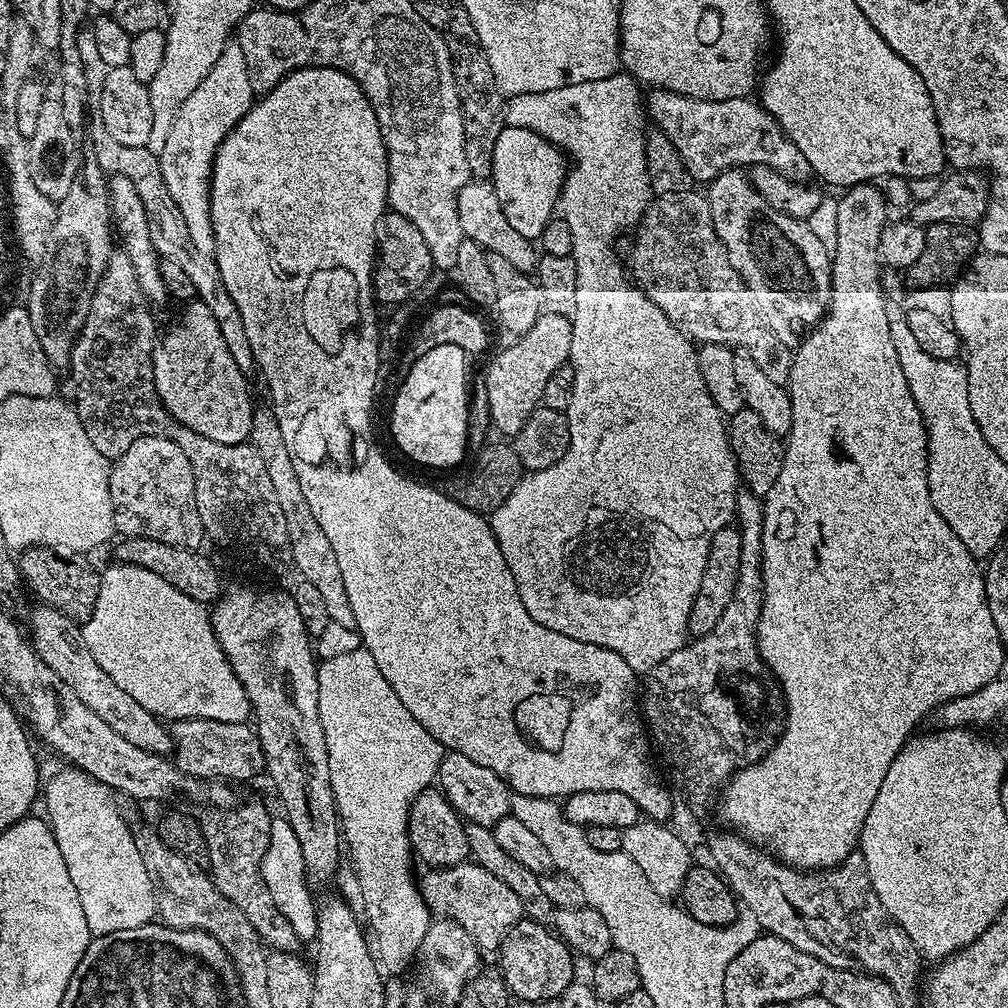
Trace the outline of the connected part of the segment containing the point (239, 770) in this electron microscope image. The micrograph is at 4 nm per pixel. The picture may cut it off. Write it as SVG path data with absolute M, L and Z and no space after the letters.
M210 718L173 720L170 724L174 763L200 780L251 782L265 771L264 751L255 727L245 722L214 722Z

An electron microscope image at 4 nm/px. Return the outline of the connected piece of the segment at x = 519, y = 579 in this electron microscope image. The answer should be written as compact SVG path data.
M617 74L610 78L598 76L577 80L574 86L561 86L558 90L542 90L538 94L518 94L507 101L507 127L525 128L546 138L570 161L570 167L564 177L564 185L560 187L558 212L574 234L571 257L576 263L576 289L574 298L570 302L572 308L570 363L574 370L574 386L566 413L570 426L570 446L568 452L562 454L558 462L554 462L556 520L538 520L534 514L522 516L510 502L502 502L502 506L492 511L491 517L494 519L492 531L494 538L502 550L502 558L506 558L506 566L510 566L514 574L514 582L522 598L522 606L526 606L530 618L534 618L534 622L542 622L542 626L550 630L558 630L558 634L566 634L566 638L578 638L578 642L606 646L606 650L614 650L614 654L622 654L622 658L626 658L626 666L633 668L637 674L647 674L651 668L658 666L658 662L674 654L674 650L684 647L689 639L688 619L690 610L694 606L694 598L698 594L698 586L702 586L702 574L706 570L710 542L714 534L718 534L718 530L727 528L733 523L736 515L736 489L741 479L740 473L736 471L736 459L728 441L728 425L725 417L714 402L714 398L710 398L710 390L706 390L706 382L702 378L697 345L672 325L670 318L666 318L666 314L662 314L662 310L658 310L658 306L654 306L654 302L646 298L641 288L626 279L621 257L619 260L615 250L612 249L612 239L622 235L627 228L628 231L635 229L654 196L646 170L644 153L646 112L642 107L642 92L640 96L639 90L641 91L637 81L631 76Z

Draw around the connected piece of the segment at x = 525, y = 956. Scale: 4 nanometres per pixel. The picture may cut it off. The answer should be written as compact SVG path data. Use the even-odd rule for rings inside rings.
M521 918L504 936L498 949L499 956L499 975L503 977L508 992L517 1001L559 1001L566 986L570 986L574 979L572 949L556 935L551 927L529 918Z

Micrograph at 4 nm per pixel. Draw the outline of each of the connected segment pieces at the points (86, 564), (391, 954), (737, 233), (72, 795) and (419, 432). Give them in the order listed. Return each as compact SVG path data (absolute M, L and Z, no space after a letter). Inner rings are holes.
M26 548L19 553L18 567L23 583L37 597L39 603L66 614L74 621L90 618L98 602L101 573L92 569L89 557L84 554L61 554L55 548Z
M356 646L356 649L353 652L340 652L337 656L332 656L329 660L321 659L319 661L318 667L316 669L316 677L318 678L318 718L322 722L322 726L324 727L324 733L326 734L326 750L328 751L328 757L330 758L330 786L332 787L332 793L334 794L334 798L336 799L336 815L340 818L340 826L342 829L343 839L346 841L346 852L352 855L352 869L351 871L358 878L358 882L362 886L362 898L364 899L364 906L362 909L363 919L366 921L368 919L367 927L370 929L372 927L372 932L376 935L376 944L375 947L378 949L373 951L372 957L374 958L374 966L378 970L378 974L381 978L400 978L405 974L404 967L408 964L408 959L415 957L417 953L420 951L420 947L422 946L422 938L426 938L426 930L430 927L433 922L434 916L433 913L429 912L428 907L424 904L424 899L422 898L422 894L420 893L420 886L417 880L417 877L414 875L412 877L412 864L414 865L414 853L412 850L412 844L408 841L408 811L410 810L410 806L414 802L414 798L418 798L418 794L422 790L426 790L432 783L437 779L439 770L440 770L440 758L442 755L442 749L440 747L440 743L434 739L432 739L432 735L422 727L422 725L417 722L414 718L414 714L410 714L410 710L406 710L406 706L402 706L402 698L398 698L398 694L394 694L394 690L390 686L390 682L386 682L386 678L382 678L382 670L378 670L378 662L374 662L374 658L363 646Z
M733 170L716 176L707 185L706 195L710 202L710 214L714 218L714 230L747 288L750 289L761 313L767 318L767 325L777 334L784 333L788 312L796 320L801 320L807 326L821 323L822 317L828 311L828 303L832 297L832 258L818 242L817 236L810 226L798 218L790 218L790 214L778 214L758 194L751 180L743 171Z
M64 766L49 780L47 777L42 788L42 804L44 800L48 811L46 819L58 842L58 850L62 850L62 858L66 858L70 882L74 882L74 890L78 890L78 902L82 902L82 914L86 914L93 937L142 926L144 888L152 888L152 878L146 878L149 865L146 860L138 860L140 852L134 852L135 844L120 842L120 846L114 846L114 834L134 832L108 801L108 796L109 789L75 766ZM132 858L136 864L132 864Z
M434 346L434 350L421 352L415 358L392 400L392 436L414 463L428 468L452 468L468 448L469 357L458 346Z

